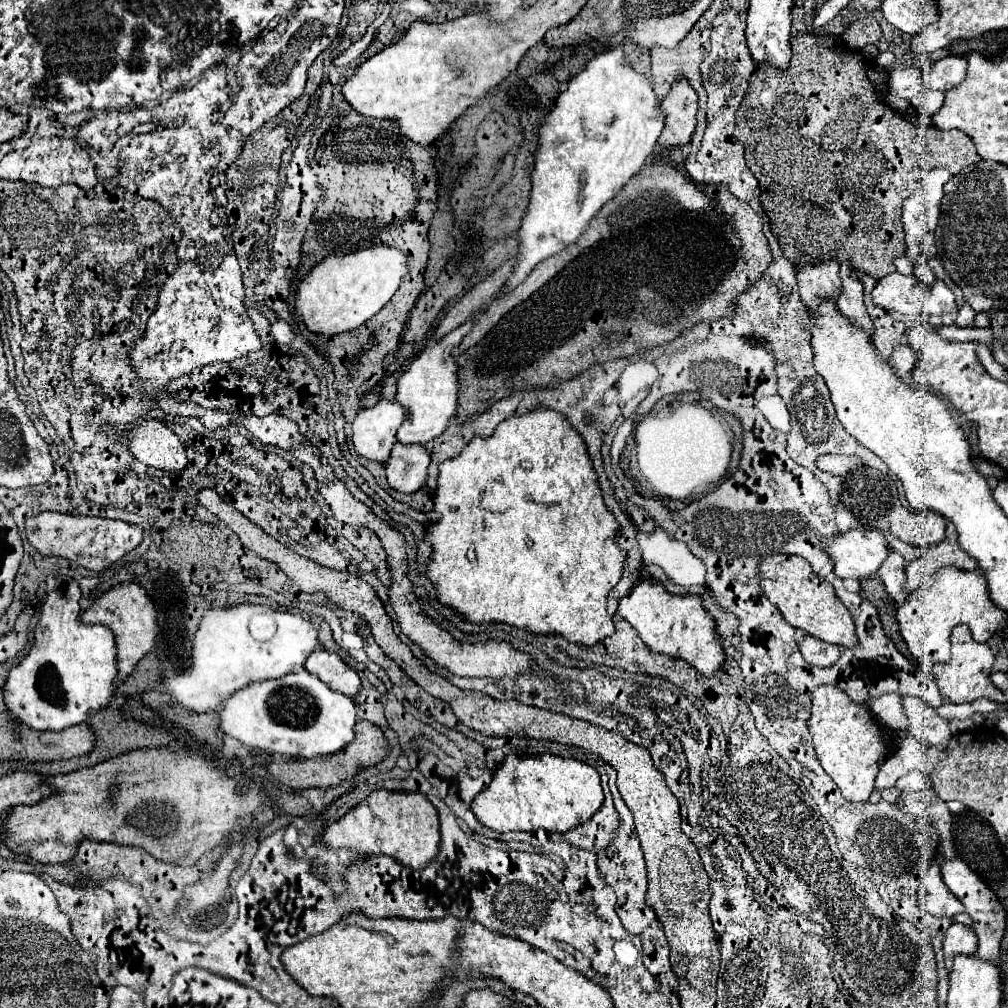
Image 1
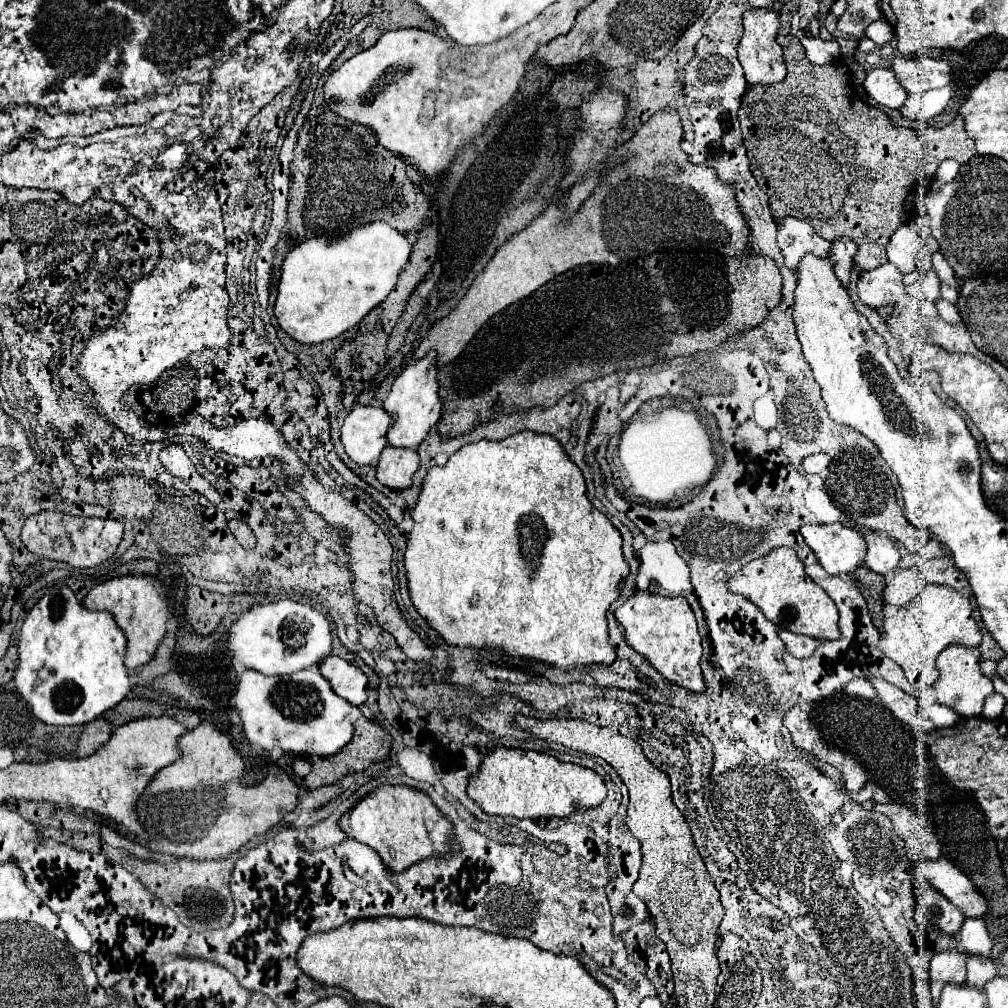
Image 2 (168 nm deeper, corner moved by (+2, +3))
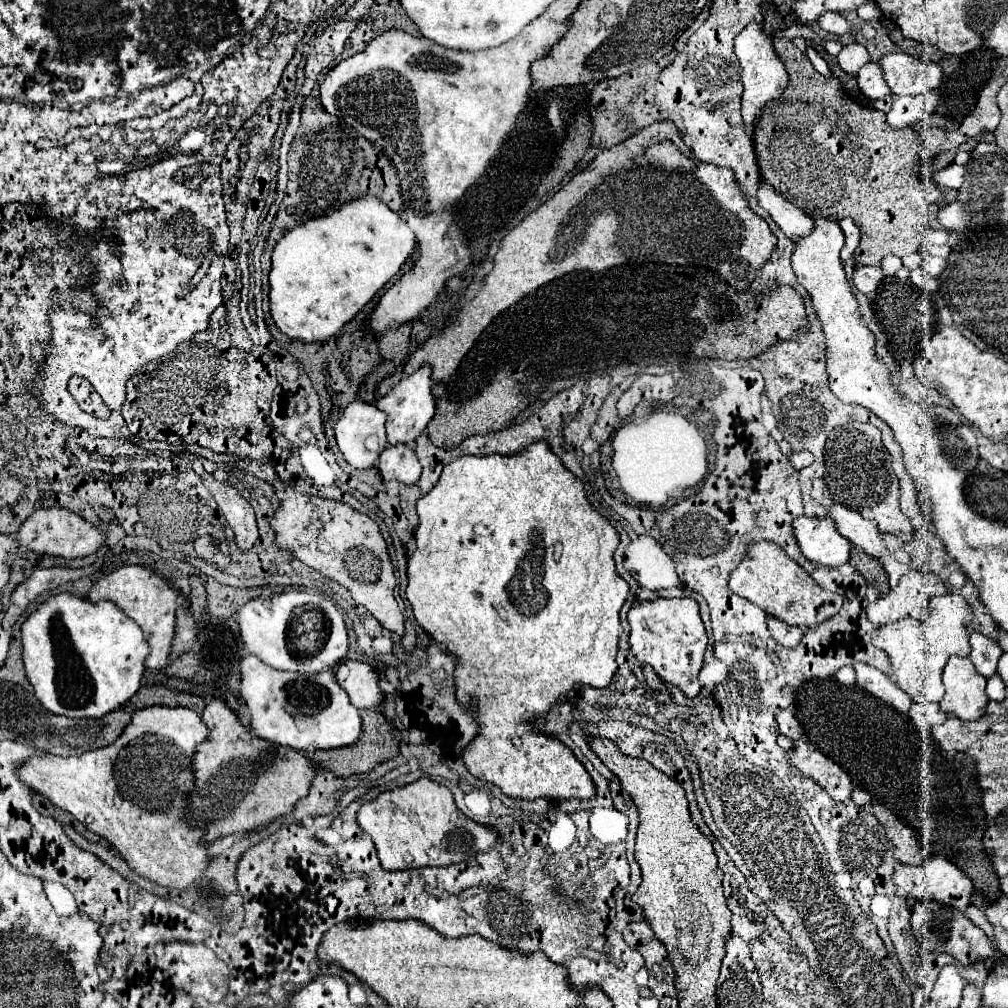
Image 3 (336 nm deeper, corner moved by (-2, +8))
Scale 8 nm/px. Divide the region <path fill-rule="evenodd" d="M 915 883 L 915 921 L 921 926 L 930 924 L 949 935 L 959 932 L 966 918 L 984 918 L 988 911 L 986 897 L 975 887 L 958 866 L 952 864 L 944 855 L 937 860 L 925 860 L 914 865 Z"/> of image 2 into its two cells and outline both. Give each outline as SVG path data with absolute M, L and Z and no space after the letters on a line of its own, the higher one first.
M944 855L937 860L925 860L914 865L914 883L927 881L955 904L969 919L984 918L988 911L986 897L975 887L958 866Z
M930 882L915 884L915 902L915 921L921 926L930 924L949 935L954 935L966 920L961 910L949 902L946 896L942 896L941 892L936 891Z

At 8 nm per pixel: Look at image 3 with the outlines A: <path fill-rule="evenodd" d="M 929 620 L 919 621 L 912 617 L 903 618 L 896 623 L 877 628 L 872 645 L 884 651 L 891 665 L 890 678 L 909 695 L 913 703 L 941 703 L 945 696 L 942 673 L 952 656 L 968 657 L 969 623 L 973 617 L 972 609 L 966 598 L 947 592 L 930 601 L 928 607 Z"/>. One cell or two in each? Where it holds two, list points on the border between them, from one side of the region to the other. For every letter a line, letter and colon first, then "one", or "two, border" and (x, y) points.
A: one

